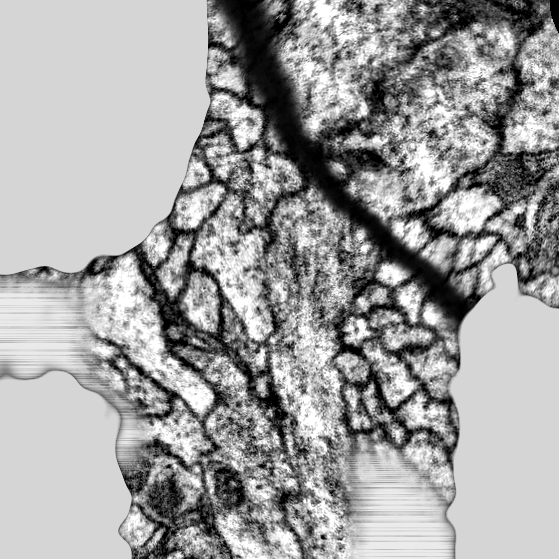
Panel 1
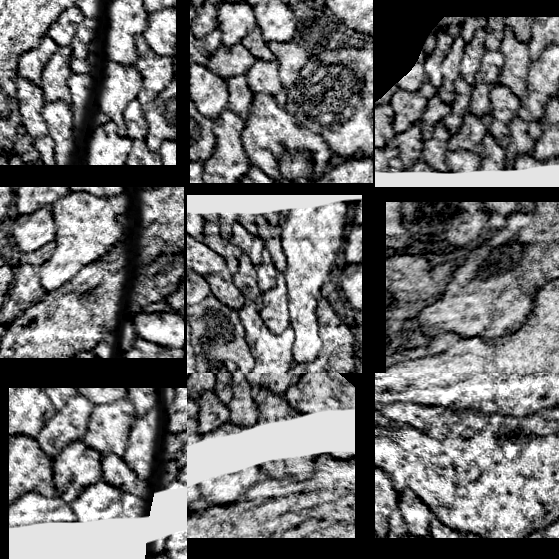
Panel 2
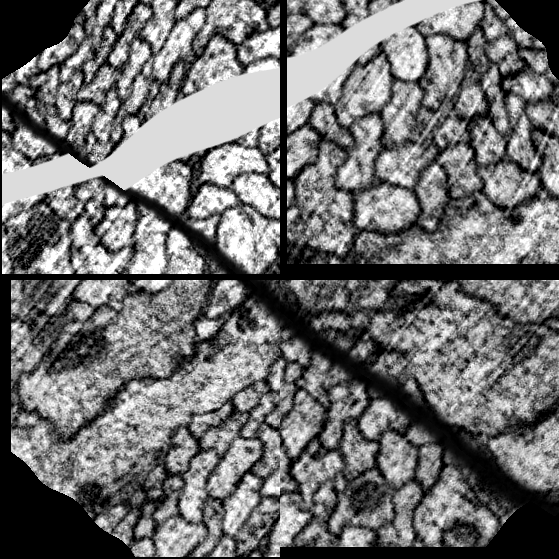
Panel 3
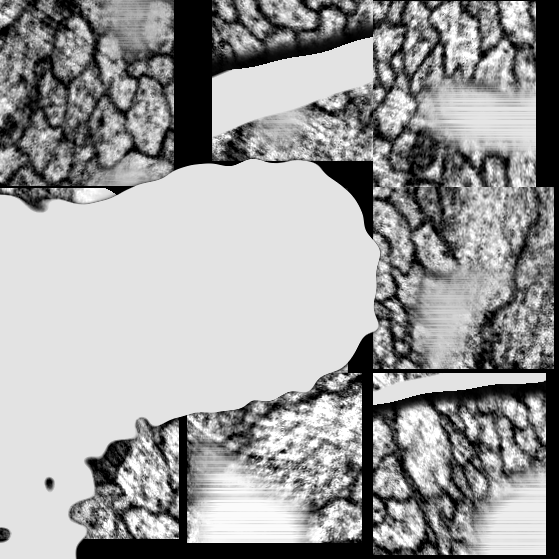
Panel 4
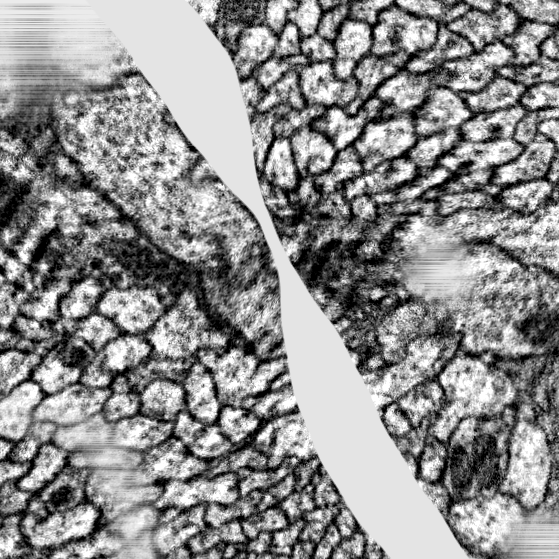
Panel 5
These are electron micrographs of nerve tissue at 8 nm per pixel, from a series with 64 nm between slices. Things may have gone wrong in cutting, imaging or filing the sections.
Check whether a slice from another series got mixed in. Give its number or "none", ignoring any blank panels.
none

